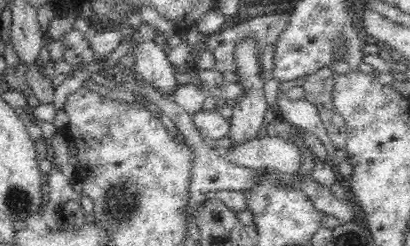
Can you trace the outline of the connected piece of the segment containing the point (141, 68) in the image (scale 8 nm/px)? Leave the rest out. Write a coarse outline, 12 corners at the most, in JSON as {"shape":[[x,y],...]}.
{"shape":[[154,42],[131,47],[135,71],[164,94],[178,89],[166,51]]}

